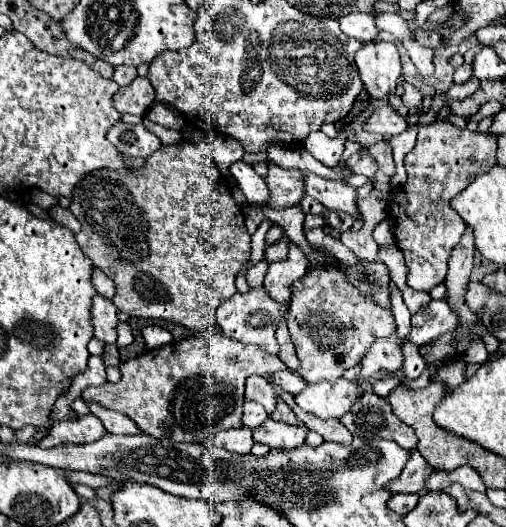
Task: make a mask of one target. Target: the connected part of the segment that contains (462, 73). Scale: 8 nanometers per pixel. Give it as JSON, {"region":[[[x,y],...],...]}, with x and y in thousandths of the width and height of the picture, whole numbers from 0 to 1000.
{"region":[[[937,87],[919,101],[917,125],[901,129],[897,159],[917,159],[933,144],[933,110],[941,106],[945,95],[949,95],[949,87]]]}

